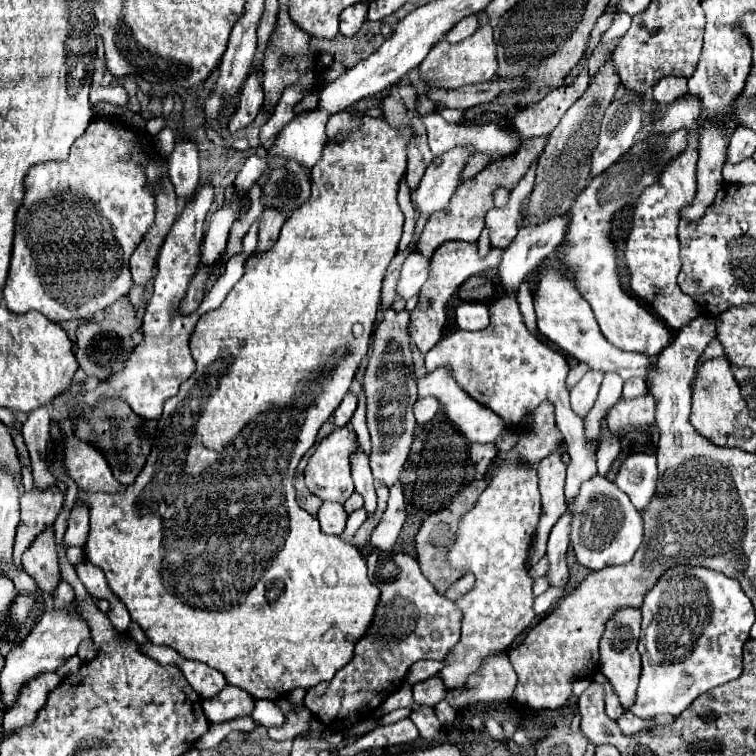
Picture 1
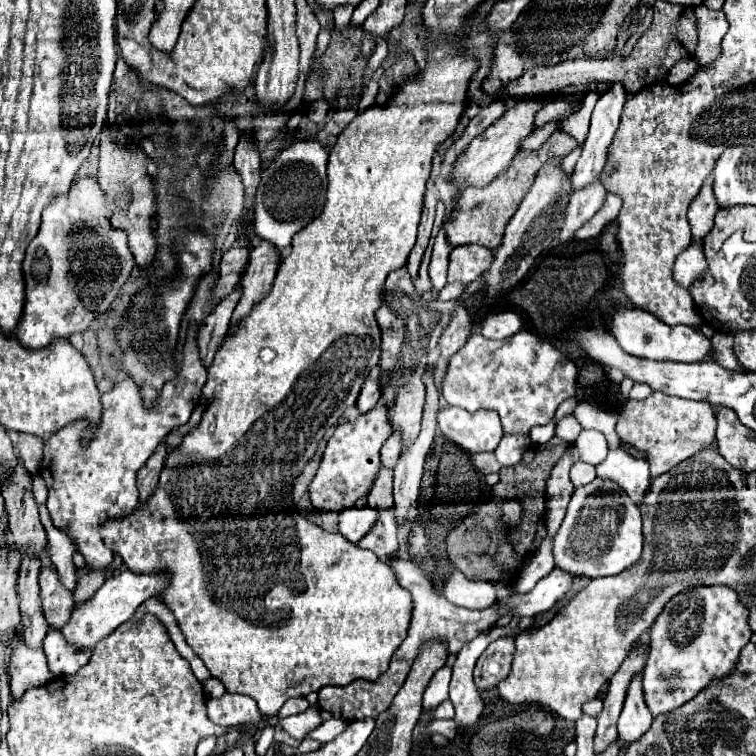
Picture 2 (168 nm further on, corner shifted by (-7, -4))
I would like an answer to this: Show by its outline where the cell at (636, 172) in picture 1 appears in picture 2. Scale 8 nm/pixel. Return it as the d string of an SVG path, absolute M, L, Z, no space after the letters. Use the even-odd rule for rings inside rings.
M619 310L611 318L611 334L619 346L633 356L649 360L671 360L671 362L705 362L713 356L711 342L693 326L675 324L669 326L657 316L645 310Z

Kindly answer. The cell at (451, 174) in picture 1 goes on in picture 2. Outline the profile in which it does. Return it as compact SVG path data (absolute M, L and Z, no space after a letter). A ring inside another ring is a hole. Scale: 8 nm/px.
M527 98L517 102L517 106L509 108L501 118L497 118L485 134L479 134L471 144L469 150L461 156L461 162L455 162L453 182L465 182L465 186L483 186L489 184L493 178L497 178L503 170L509 168L511 160L519 152L519 146L525 136L533 132L535 126L535 114L541 110L541 104L537 98Z

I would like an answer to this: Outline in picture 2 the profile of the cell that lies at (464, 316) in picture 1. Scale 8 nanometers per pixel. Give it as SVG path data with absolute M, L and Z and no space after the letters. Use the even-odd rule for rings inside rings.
M499 312L483 320L481 334L485 338L509 338L523 328L523 320L517 312Z

